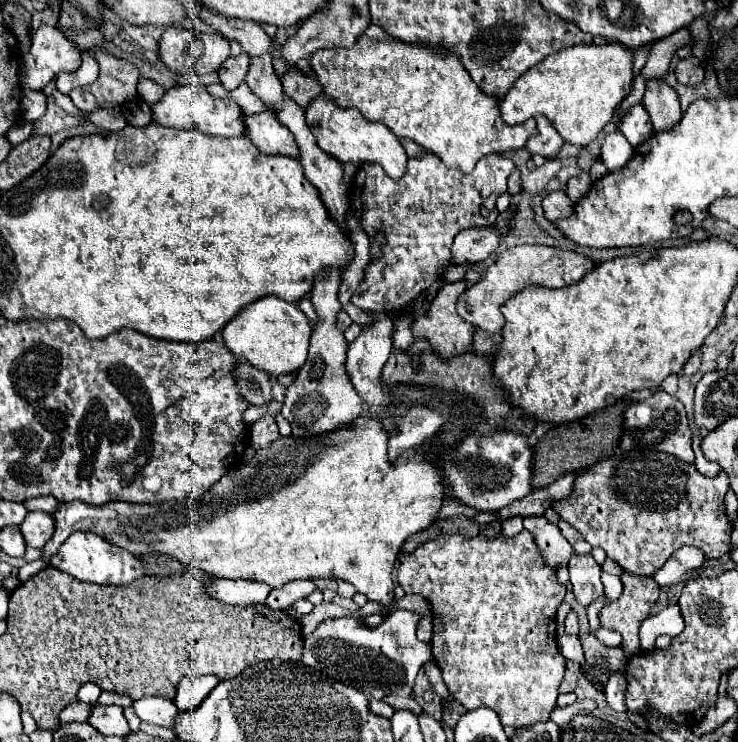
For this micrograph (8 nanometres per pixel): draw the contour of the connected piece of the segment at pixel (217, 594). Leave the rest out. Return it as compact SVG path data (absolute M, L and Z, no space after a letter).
M215 579L207 587L213 599L231 605L251 605L251 603L265 603L265 585L257 581L229 581L229 579Z

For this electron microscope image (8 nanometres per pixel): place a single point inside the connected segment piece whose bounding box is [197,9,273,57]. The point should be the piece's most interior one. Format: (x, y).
(253, 40)

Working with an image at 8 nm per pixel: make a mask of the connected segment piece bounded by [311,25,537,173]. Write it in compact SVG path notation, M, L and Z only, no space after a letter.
M369 25L357 43L349 49L321 49L311 57L311 67L317 73L319 83L323 85L323 93L335 99L337 105L349 109L355 107L369 121L379 121L387 125L399 139L407 137L419 143L423 149L435 153L445 165L461 169L463 173L471 173L475 163L489 153L515 151L525 147L525 141L537 135L535 119L527 119L519 125L507 125L501 119L499 99L483 93L475 81L471 81L467 69L461 59L449 49L429 47L429 45L409 45L397 39L391 39L381 27Z

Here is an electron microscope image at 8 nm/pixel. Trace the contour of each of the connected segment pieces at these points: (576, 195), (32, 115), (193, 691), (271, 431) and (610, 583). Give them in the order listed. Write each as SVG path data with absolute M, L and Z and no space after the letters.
M583 171L579 177L569 179L565 193L569 195L569 199L571 199L573 203L577 203L577 201L581 201L581 199L589 193L589 189L591 189L591 177L589 177L587 171Z
M23 91L21 99L21 111L25 121L39 121L45 115L45 103L47 95L41 91Z
M201 675L201 677L183 677L177 687L175 705L179 711L193 711L201 705L201 701L217 687L221 679L215 675Z
M263 415L259 421L253 423L253 429L251 429L253 449L265 449L275 439L279 439L279 429L277 429L277 423L275 423L273 415Z
M603 573L603 587L605 587L605 595L609 601L617 601L617 597L621 595L621 579L615 577L615 575L609 575L609 573Z

